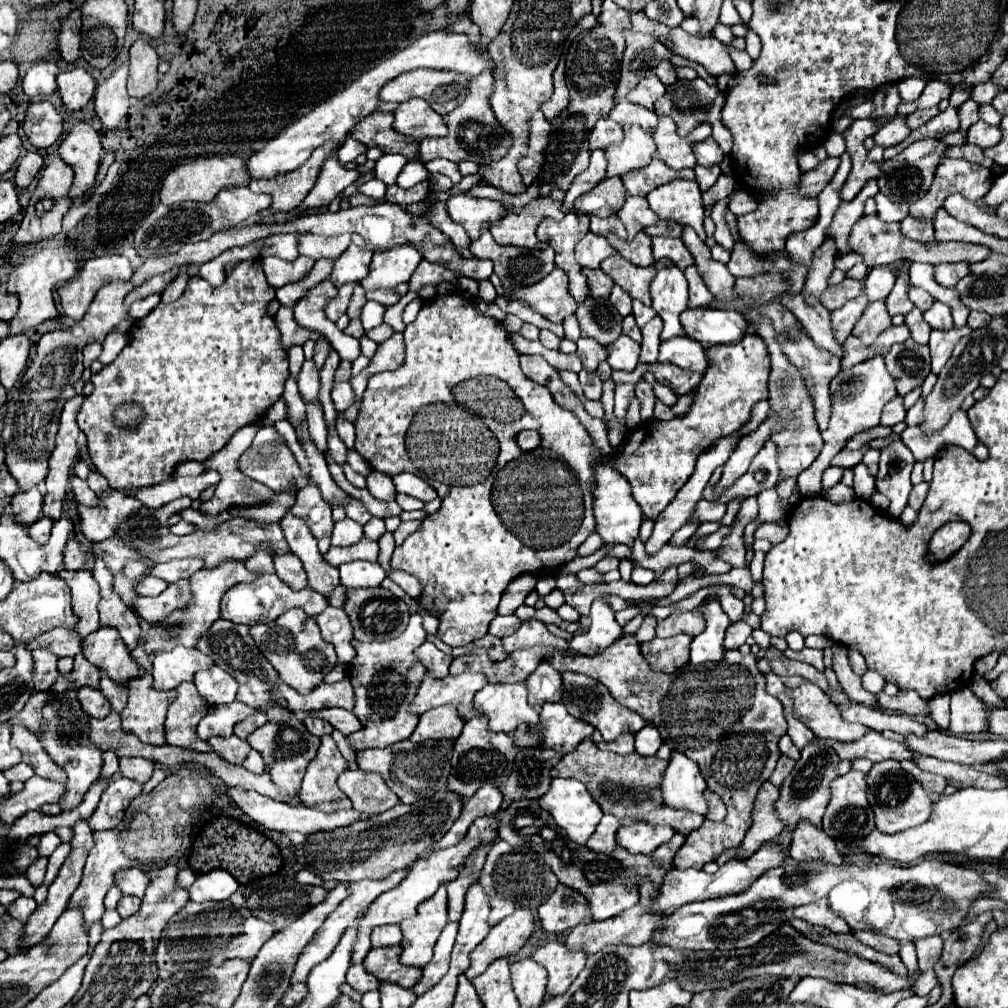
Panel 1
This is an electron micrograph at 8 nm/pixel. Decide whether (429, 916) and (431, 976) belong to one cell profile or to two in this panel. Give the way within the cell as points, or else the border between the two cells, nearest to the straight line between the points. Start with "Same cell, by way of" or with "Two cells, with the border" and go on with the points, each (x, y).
Two cells, with the border (422, 970), (432, 960), (433, 950), (438, 937), (449, 922)

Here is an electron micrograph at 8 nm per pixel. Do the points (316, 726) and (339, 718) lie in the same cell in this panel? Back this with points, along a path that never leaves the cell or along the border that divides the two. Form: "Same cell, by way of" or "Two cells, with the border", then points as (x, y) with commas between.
Two cells, with the border (313, 713), (316, 717), (319, 717), (324, 721), (330, 722), (330, 725), (332, 725), (332, 727), (334, 727), (335, 730)

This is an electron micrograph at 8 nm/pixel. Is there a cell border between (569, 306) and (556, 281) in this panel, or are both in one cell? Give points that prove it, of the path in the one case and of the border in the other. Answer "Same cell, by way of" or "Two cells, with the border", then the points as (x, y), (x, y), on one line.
Same cell, by way of (562, 293)

